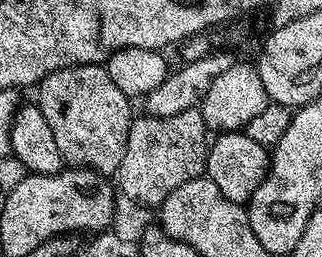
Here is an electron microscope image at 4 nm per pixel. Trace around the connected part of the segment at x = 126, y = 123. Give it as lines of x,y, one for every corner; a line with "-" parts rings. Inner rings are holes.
75,65
62,71
54,71
40,82
38,92
38,106
54,133
58,151
64,156
65,162
72,167
93,169
96,173
119,174
122,155
126,155
126,139
130,135
134,120
133,102
125,93
118,91
118,86
110,79
107,68
104,65

